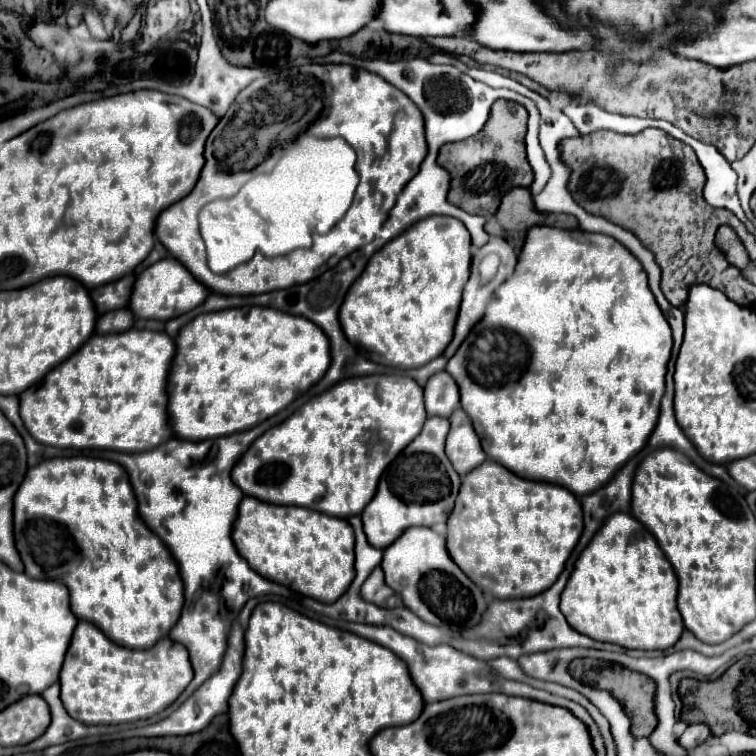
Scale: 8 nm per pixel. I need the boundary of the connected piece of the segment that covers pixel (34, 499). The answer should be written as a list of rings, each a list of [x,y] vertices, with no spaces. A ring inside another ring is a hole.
[[[74,456],[74,458],[44,460],[38,466],[30,468],[26,472],[24,482],[20,484],[20,488],[14,494],[14,544],[18,548],[22,562],[24,562],[24,572],[30,578],[56,580],[56,582],[62,582],[64,586],[68,586],[68,590],[70,590],[70,610],[74,612],[74,616],[78,620],[94,622],[96,628],[104,630],[104,634],[108,634],[108,638],[112,638],[112,642],[120,642],[120,646],[128,646],[128,648],[154,646],[160,638],[168,636],[170,628],[180,618],[180,610],[182,610],[182,604],[184,604],[184,584],[182,584],[182,578],[178,574],[178,566],[176,566],[174,558],[170,556],[168,548],[160,542],[160,538],[156,534],[152,534],[148,530],[148,526],[142,522],[142,518],[136,510],[136,498],[134,498],[134,490],[130,486],[130,478],[128,478],[126,470],[116,462],[108,462],[108,460],[100,460],[100,458],[88,458],[88,456]]]

